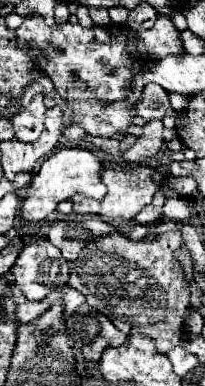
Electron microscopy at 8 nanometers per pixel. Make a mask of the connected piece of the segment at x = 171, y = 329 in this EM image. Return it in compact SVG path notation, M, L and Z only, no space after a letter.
M115 232L111 236L101 236L91 240L81 252L75 262L69 266L69 286L79 290L91 308L97 308L103 312L121 332L125 334L143 334L151 340L155 340L157 350L165 354L165 348L173 346L179 342L181 332L183 332L183 314L189 304L189 288L183 280L183 268L181 264L173 258L173 250L177 250L183 244L181 234L175 232L165 232L155 238L147 240L131 240L121 232Z

